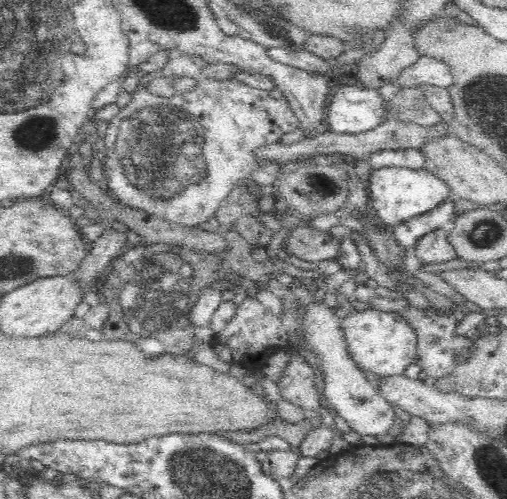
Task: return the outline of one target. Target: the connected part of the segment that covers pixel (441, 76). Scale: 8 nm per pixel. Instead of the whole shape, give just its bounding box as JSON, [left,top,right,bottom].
[380,57,453,102]

